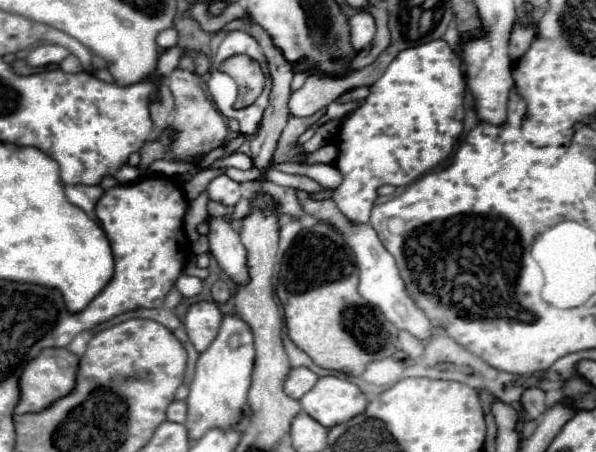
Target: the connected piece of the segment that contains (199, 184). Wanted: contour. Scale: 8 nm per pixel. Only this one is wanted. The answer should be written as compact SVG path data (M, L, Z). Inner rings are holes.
M203 169L203 171L199 171L195 177L187 179L187 181L183 183L183 191L187 193L187 199L193 201L195 195L199 195L201 191L205 191L205 187L207 187L209 181L211 181L211 175L221 175L221 173L225 173L225 169Z

